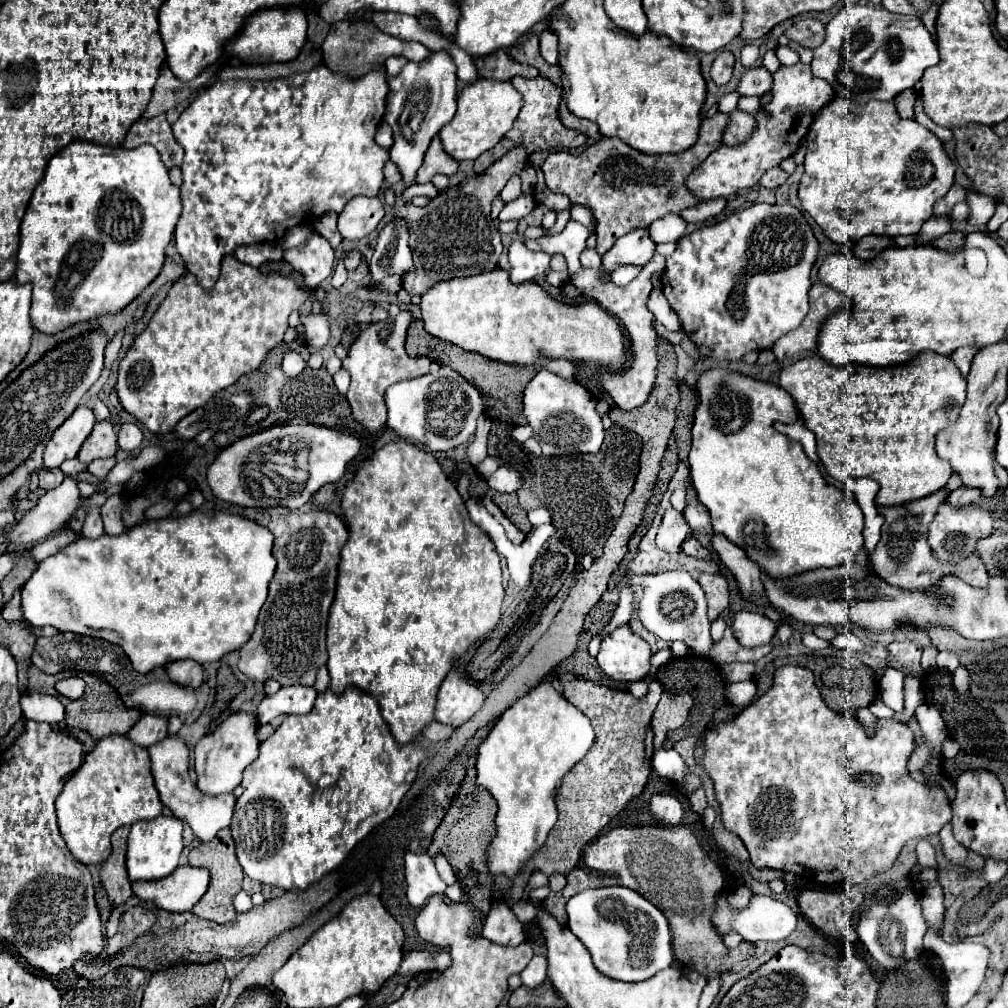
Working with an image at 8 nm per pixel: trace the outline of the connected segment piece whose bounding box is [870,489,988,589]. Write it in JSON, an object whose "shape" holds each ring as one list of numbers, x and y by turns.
{"shape":[[940,489,928,497,922,497,904,505,878,507,880,513,886,517,886,523,884,523,882,539,876,545,874,553,870,555,870,563,884,581,904,589,932,589,936,587,936,581,940,581,942,575,952,573,952,575,958,575,968,585,974,585,974,587,988,585,988,571,976,553,968,555,960,563,942,563,936,559,936,555,928,545,928,527,936,517,938,505,944,503,946,499,948,499,948,491]]}

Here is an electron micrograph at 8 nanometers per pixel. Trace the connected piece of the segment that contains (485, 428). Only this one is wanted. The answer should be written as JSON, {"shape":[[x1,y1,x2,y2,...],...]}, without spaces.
{"shape":[[480,417,478,429,476,429,476,435,474,435,474,441,466,447,466,459,468,459,472,465,478,465,478,463,486,457,488,431,490,431,490,419,488,419,488,417]]}

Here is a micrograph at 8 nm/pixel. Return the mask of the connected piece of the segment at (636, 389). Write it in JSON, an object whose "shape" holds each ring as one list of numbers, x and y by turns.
{"shape":[[656,255,648,265,644,265,642,273,630,281,624,287,616,287,614,283,602,283,600,281,600,269,580,269,578,275,572,277,572,283,584,291,586,297,596,299,598,305,602,305,610,315,614,315,624,329,628,331,630,337,630,351,632,351,632,365,628,365,628,369,624,373,604,373,602,375,602,385,606,387,606,391,610,393,610,397,614,399,614,403,620,409,636,409,640,405,646,403,650,389,654,385,654,375,656,375,656,331,654,331,654,315,648,311,646,307,646,299,648,293,652,289,652,275,654,273,662,273,666,269,666,257]]}

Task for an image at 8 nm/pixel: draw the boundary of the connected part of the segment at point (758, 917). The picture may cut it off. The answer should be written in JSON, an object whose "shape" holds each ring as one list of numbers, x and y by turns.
{"shape":[[722,893,718,897,718,905,716,905,716,913,712,917,712,921,718,925,716,931,718,933,728,933,728,931,738,931,742,935,742,939,758,943,758,941,782,941,792,933,792,923,796,923,796,913,784,905,782,901,776,901,772,897,766,895,752,895,750,903,746,909,742,911,734,911,728,907,726,901,726,893]]}

